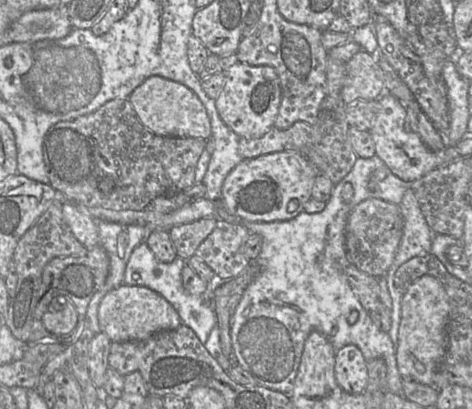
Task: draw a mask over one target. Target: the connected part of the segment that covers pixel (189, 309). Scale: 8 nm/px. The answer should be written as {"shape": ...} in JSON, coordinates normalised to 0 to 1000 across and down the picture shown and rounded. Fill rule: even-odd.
{"shape":[[[299,594],[273,628],[261,692],[273,699],[305,699],[339,719],[377,763],[386,792],[405,802],[432,841],[447,807],[460,795],[460,773],[449,736],[426,721],[409,721],[390,704],[383,667],[392,645],[394,638],[381,628],[360,643],[341,641],[307,594]]]}

